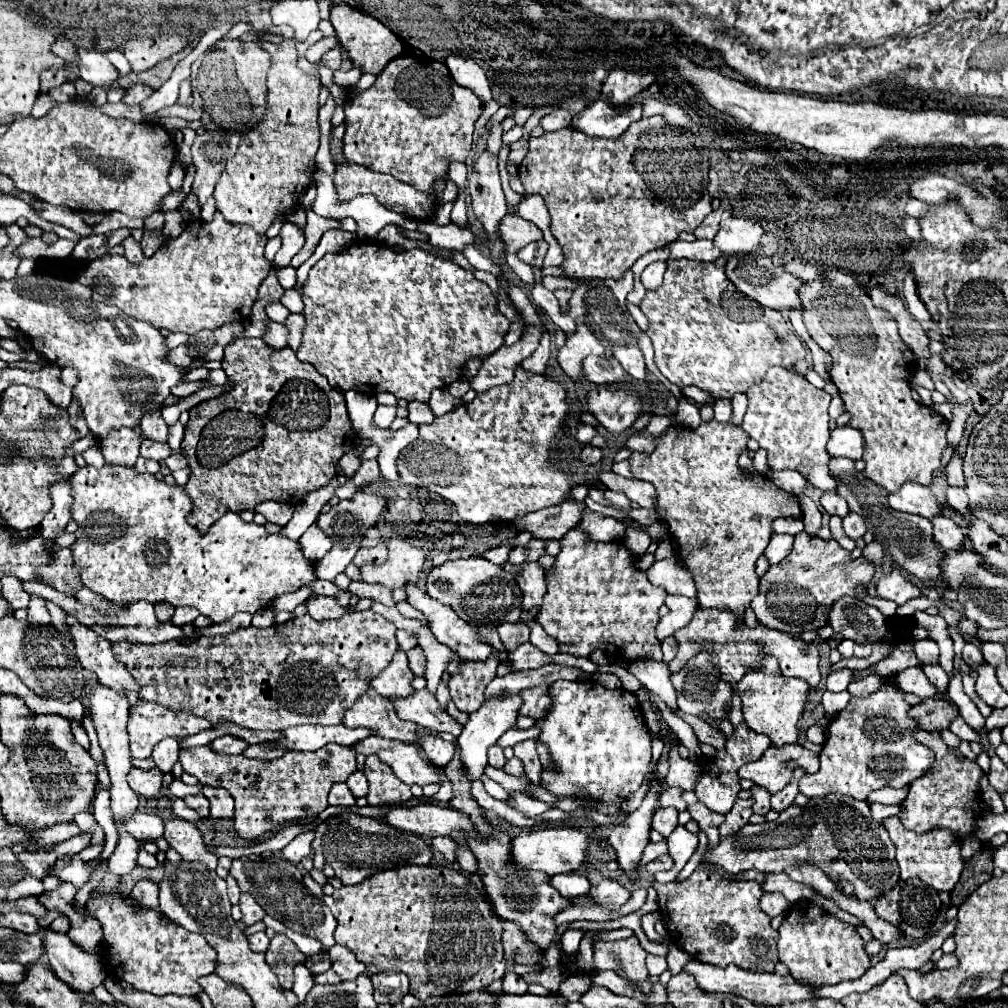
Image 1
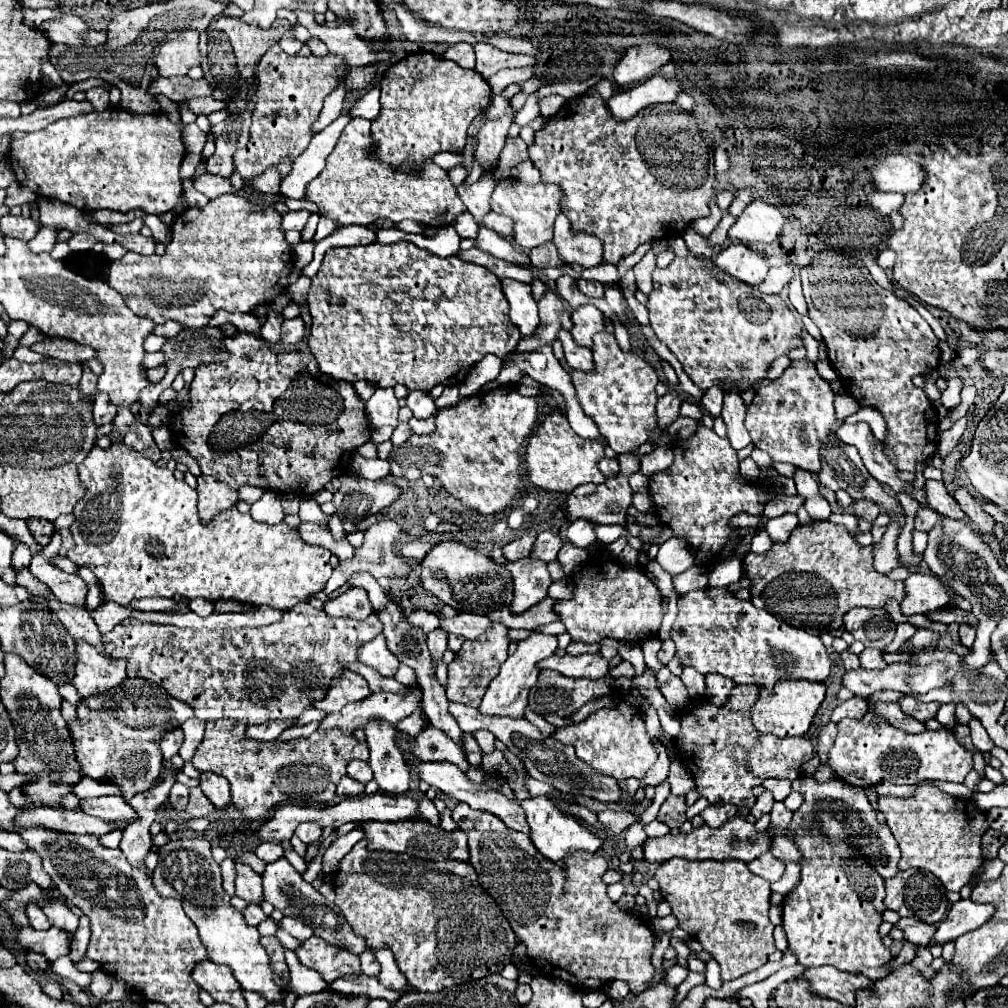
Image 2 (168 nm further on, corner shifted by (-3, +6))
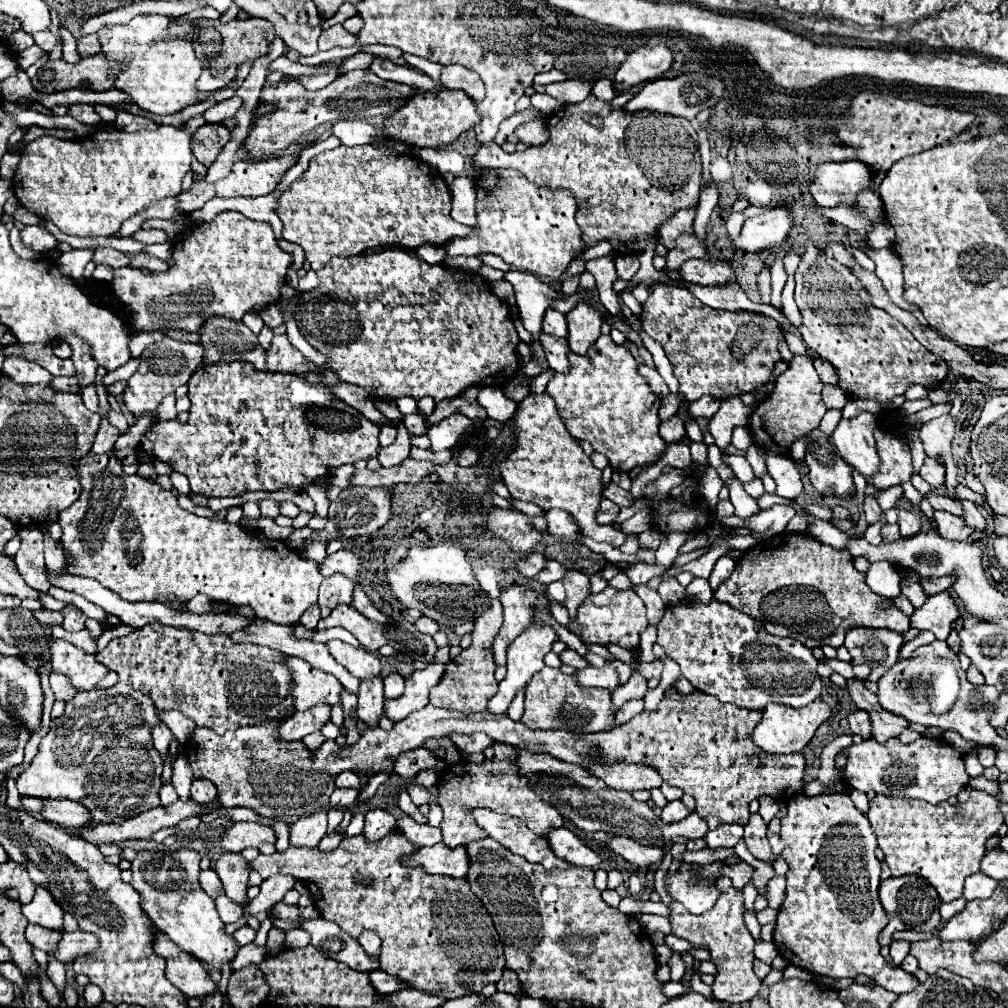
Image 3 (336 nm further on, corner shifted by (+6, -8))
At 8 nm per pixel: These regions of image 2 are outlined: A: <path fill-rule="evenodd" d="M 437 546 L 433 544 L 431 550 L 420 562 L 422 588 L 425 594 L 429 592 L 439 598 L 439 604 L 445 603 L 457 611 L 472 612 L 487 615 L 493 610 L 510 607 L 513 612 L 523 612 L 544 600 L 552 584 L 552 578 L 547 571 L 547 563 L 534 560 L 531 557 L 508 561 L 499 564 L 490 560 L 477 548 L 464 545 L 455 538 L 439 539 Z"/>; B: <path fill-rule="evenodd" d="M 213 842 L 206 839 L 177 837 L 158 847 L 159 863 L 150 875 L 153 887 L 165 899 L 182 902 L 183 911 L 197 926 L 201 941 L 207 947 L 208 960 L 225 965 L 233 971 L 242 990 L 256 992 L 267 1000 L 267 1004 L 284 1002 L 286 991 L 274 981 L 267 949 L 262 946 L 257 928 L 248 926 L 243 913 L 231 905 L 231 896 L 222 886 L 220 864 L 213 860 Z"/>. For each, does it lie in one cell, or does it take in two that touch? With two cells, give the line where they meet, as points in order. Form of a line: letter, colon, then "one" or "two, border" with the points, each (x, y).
A: two, border (506, 564), (512, 576), (513, 585), (510, 606)
B: one

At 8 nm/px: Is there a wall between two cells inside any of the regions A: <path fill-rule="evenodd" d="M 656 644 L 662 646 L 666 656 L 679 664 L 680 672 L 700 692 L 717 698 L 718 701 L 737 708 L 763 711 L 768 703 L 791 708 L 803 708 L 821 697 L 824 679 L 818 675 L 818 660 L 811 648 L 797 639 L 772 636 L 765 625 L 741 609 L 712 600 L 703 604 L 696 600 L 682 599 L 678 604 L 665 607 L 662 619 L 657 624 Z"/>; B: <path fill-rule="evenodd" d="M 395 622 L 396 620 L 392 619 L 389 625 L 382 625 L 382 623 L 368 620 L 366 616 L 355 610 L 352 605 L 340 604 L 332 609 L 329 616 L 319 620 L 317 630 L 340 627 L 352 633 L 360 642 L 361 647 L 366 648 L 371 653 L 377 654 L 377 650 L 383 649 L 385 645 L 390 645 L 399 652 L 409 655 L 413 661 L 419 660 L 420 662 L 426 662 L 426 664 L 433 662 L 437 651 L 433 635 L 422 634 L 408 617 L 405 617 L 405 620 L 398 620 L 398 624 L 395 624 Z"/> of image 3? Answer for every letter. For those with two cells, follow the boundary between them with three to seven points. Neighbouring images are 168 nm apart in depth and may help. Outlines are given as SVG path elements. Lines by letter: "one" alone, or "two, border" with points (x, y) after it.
A: one
B: one

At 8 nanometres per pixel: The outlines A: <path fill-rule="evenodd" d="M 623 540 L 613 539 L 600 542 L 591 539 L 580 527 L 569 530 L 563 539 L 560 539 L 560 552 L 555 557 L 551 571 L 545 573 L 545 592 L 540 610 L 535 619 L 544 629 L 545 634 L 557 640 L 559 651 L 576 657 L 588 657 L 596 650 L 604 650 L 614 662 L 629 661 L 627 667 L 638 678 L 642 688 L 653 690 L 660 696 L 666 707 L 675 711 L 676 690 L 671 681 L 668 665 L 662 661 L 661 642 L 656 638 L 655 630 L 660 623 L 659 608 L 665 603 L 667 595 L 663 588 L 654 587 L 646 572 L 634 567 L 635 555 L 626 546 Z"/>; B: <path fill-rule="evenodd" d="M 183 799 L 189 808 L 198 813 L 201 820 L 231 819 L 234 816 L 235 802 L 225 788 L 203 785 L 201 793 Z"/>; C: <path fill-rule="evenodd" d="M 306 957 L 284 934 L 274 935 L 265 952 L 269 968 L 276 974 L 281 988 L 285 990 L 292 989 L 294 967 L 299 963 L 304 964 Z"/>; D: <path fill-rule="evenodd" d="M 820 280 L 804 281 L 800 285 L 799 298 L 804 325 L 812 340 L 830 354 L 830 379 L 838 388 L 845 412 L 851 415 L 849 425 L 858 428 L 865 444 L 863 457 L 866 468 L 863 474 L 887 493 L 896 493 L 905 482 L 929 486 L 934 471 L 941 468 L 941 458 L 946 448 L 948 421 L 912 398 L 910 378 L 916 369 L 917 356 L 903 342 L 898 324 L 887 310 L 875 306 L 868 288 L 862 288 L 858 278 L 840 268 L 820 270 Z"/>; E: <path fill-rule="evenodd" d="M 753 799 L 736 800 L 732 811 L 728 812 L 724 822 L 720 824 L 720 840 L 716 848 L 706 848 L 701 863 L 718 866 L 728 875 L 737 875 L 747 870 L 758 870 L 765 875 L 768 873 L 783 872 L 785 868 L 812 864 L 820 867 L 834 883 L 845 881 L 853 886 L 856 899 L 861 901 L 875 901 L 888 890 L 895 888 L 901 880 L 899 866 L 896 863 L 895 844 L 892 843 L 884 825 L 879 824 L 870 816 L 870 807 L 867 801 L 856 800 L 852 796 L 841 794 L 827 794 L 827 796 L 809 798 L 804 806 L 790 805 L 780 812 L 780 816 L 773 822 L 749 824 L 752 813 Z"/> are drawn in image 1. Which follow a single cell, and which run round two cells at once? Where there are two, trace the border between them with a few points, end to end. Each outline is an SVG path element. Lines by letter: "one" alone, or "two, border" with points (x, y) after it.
A: two, border (630, 662), (643, 658), (662, 662)
B: two, border (200, 793), (208, 802), (209, 818)
C: one
D: one
E: two, border (748, 823), (737, 831), (720, 838)

